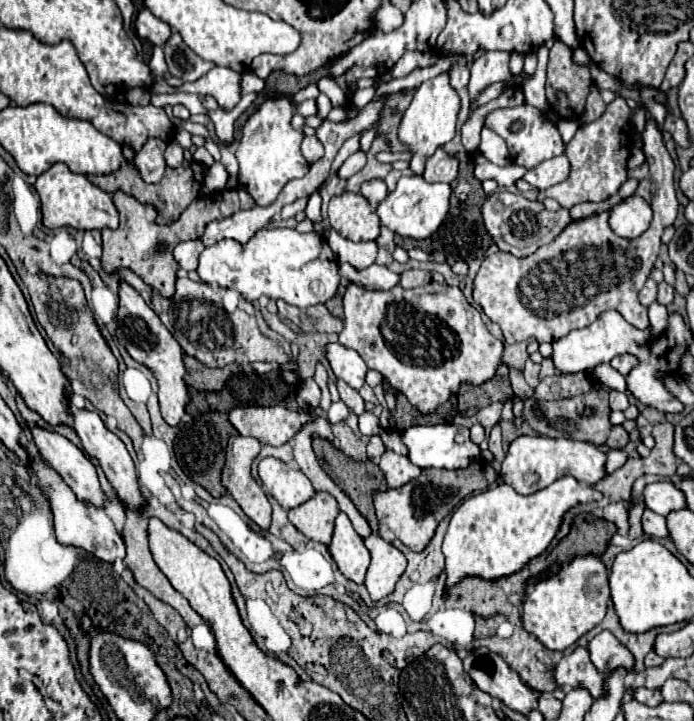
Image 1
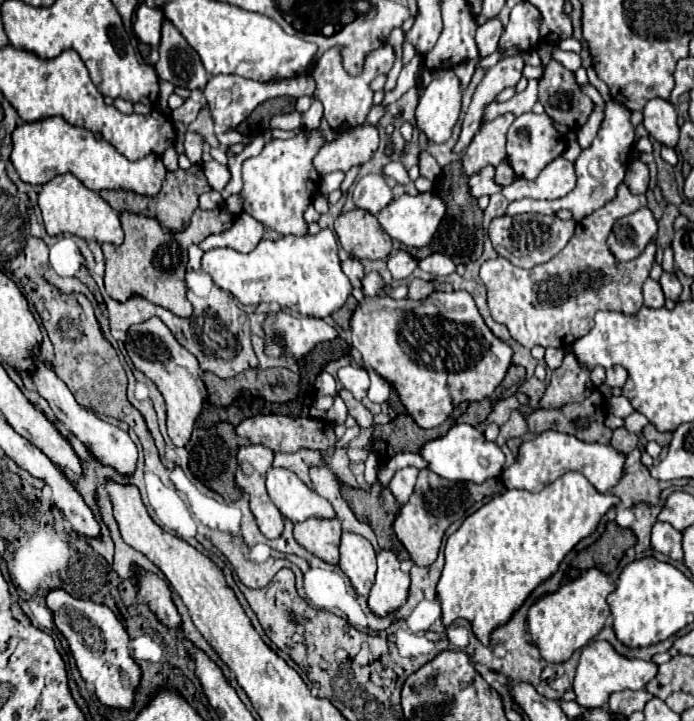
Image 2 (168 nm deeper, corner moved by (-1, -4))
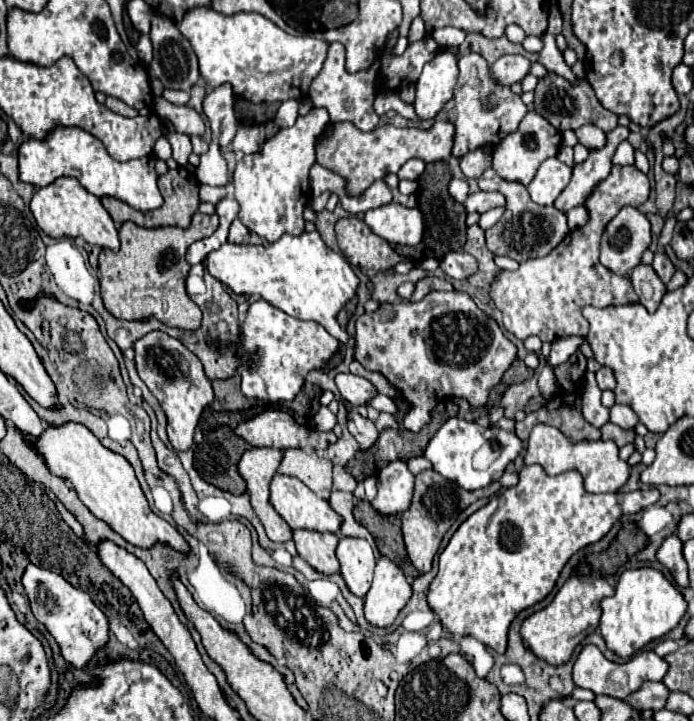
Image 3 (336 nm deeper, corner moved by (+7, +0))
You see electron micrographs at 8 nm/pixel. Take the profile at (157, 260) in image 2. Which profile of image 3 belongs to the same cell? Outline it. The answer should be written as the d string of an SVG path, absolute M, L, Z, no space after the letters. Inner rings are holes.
M196 212L190 228L140 228L132 222L120 226L120 252L102 250L98 280L102 288L102 300L106 310L120 320L150 320L156 318L164 324L182 330L194 330L202 322L200 308L186 294L186 276L190 264L186 262L186 250L192 242L208 238L216 232L219 217Z

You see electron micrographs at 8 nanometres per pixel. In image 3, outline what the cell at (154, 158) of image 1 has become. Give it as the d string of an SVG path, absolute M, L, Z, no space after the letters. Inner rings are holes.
M60 126L52 130L46 140L30 138L20 146L18 160L20 160L20 180L38 188L52 184L56 178L70 176L70 178L80 180L80 184L90 194L98 198L104 198L104 196L118 198L140 212L156 210L164 204L164 198L156 186L156 180L158 180L158 174L154 170L156 156L144 156L138 160L118 162L104 150L98 138L94 138L82 128Z

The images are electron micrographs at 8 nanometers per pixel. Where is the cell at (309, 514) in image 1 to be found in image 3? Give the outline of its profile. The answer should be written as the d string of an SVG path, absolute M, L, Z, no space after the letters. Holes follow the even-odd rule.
M296 530L294 544L298 554L320 574L336 574L340 572L340 564L336 558L336 546L340 542L338 534L332 532L312 532L312 530Z

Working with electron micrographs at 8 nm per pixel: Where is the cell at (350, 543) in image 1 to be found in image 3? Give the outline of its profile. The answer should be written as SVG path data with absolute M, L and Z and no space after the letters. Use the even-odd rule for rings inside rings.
M342 538L336 550L336 556L342 566L342 578L352 594L364 598L370 590L374 578L376 558L366 540L360 538Z

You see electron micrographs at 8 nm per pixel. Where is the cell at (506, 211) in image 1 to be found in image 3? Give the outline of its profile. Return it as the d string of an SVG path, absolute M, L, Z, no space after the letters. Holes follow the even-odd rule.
M498 176L492 178L492 184L500 186L498 192L502 192L506 196L506 210L504 210L500 222L496 226L492 226L490 230L486 230L486 246L496 256L508 256L516 262L540 258L540 256L550 254L570 232L570 228L566 224L566 214L554 206L534 204L530 200L528 190L522 184L518 184L518 182L510 184L502 178L498 180Z

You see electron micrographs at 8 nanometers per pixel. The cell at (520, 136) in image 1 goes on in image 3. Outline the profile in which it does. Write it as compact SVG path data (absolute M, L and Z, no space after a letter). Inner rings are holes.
M530 110L526 114L526 118L520 122L520 128L518 132L506 136L492 152L492 168L496 170L496 174L504 180L510 180L510 182L520 182L524 186L528 186L538 170L538 166L550 158L550 156L556 156L558 150L562 146L562 136L560 132L548 122L544 120L542 116L538 116L534 110Z

